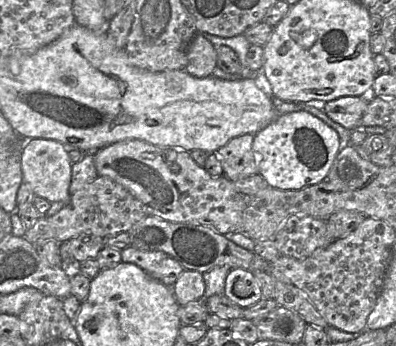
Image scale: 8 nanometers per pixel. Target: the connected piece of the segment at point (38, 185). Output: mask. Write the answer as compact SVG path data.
M23 139L20 160L23 182L30 185L35 196L42 197L50 203L67 201L70 197L72 165L68 151L59 142L50 139Z

